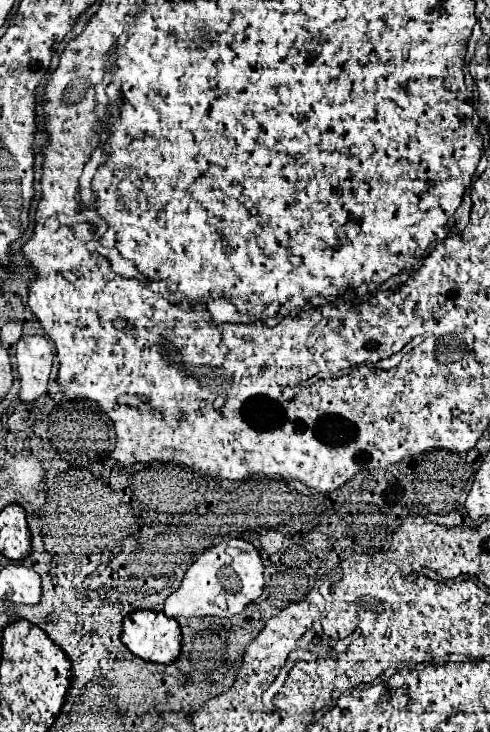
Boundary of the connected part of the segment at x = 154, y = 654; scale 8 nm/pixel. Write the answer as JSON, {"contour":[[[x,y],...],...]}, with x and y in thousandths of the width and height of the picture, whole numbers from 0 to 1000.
{"contour":[[[304,832],[255,843],[247,876],[271,895],[312,906],[345,908],[369,892],[365,851]]]}

